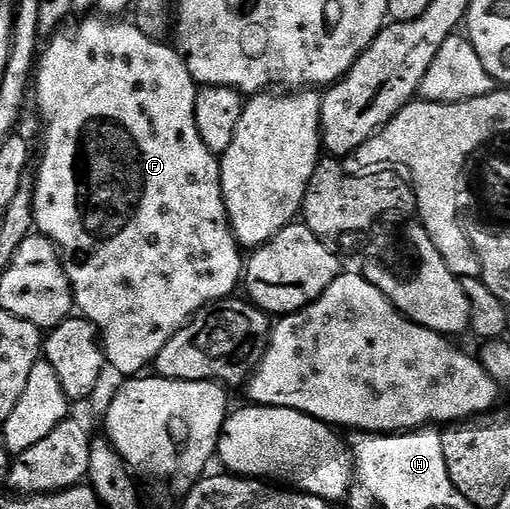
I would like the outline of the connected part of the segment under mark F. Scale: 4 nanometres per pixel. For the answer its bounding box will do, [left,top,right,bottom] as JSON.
[31,18,246,378]

